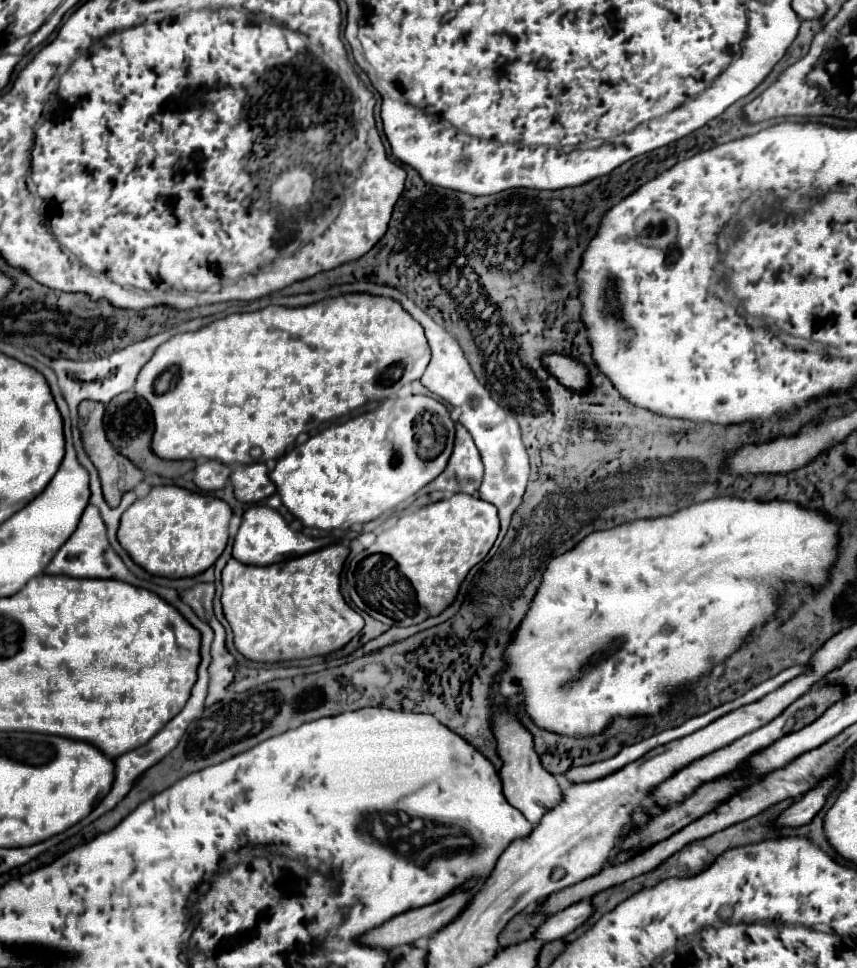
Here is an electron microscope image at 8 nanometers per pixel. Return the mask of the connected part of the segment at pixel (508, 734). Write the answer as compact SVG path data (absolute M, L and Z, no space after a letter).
M506 712L496 714L492 724L494 724L496 740L498 740L498 754L504 760L504 766L500 770L504 796L516 810L520 810L524 814L524 818L532 826L538 826L538 822L546 814L546 810L552 810L562 802L562 788L560 788L556 776L552 776L540 764L536 752L532 750L532 736L520 726L520 722L514 716L510 716Z

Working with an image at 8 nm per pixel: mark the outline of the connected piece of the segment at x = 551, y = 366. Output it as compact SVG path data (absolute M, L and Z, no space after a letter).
M552 354L552 356L544 358L544 366L548 366L548 370L552 370L552 374L564 386L568 386L572 390L578 390L578 392L586 390L586 386L588 386L588 372L574 358Z

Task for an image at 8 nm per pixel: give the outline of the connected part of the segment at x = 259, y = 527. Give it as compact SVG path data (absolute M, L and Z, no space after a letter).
M256 504L256 506L250 506L242 516L240 530L234 538L232 556L242 564L264 566L264 564L284 562L296 556L304 556L308 552L324 548L326 544L330 544L330 538L310 538L298 530L292 530L278 510L268 508L266 504Z

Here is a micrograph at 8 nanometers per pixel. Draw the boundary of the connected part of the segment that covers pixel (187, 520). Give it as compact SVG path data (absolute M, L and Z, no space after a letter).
M154 486L124 514L118 540L138 566L166 578L196 576L210 568L228 544L230 506L214 496L190 492L180 486Z

